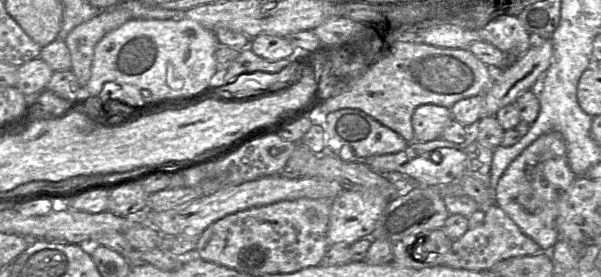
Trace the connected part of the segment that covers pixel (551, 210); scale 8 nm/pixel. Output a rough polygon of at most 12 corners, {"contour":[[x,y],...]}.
{"contour":[[559,132],[509,164],[495,202],[549,252],[575,178]]}

